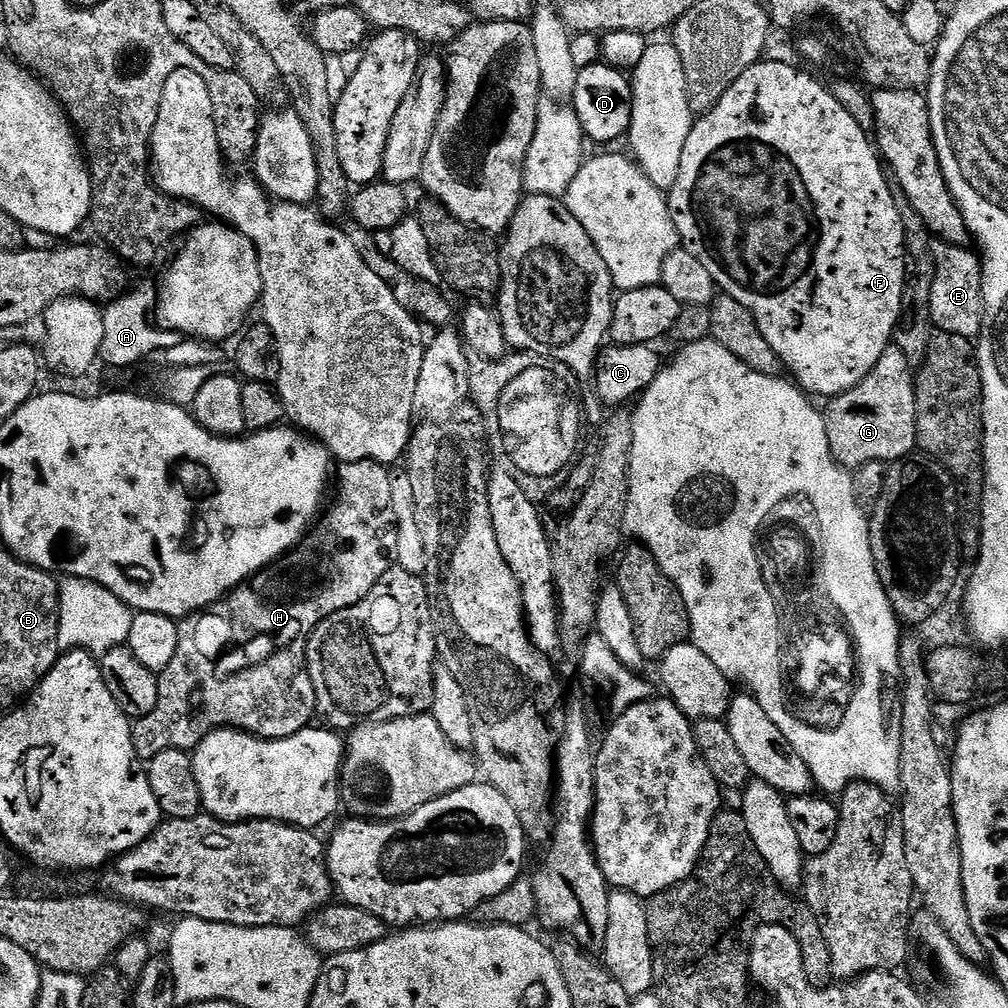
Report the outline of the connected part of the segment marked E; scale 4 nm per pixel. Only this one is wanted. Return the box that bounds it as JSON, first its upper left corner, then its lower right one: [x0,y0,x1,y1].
[930,243,984,341]

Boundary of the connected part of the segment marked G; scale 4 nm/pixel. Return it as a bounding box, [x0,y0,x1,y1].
[822,346,917,470]

